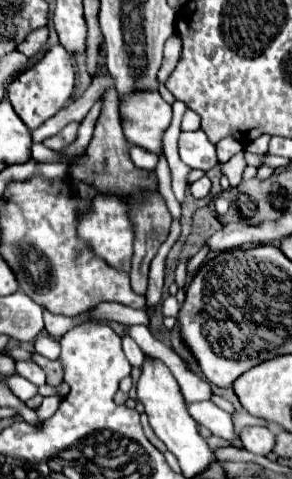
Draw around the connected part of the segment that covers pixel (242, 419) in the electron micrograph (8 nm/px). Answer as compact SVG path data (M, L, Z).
M237 411L237 413L233 415L233 421L235 421L235 429L237 429L237 433L239 433L241 427L247 427L247 425L267 425L263 419L257 419L257 417L249 415L247 411Z

